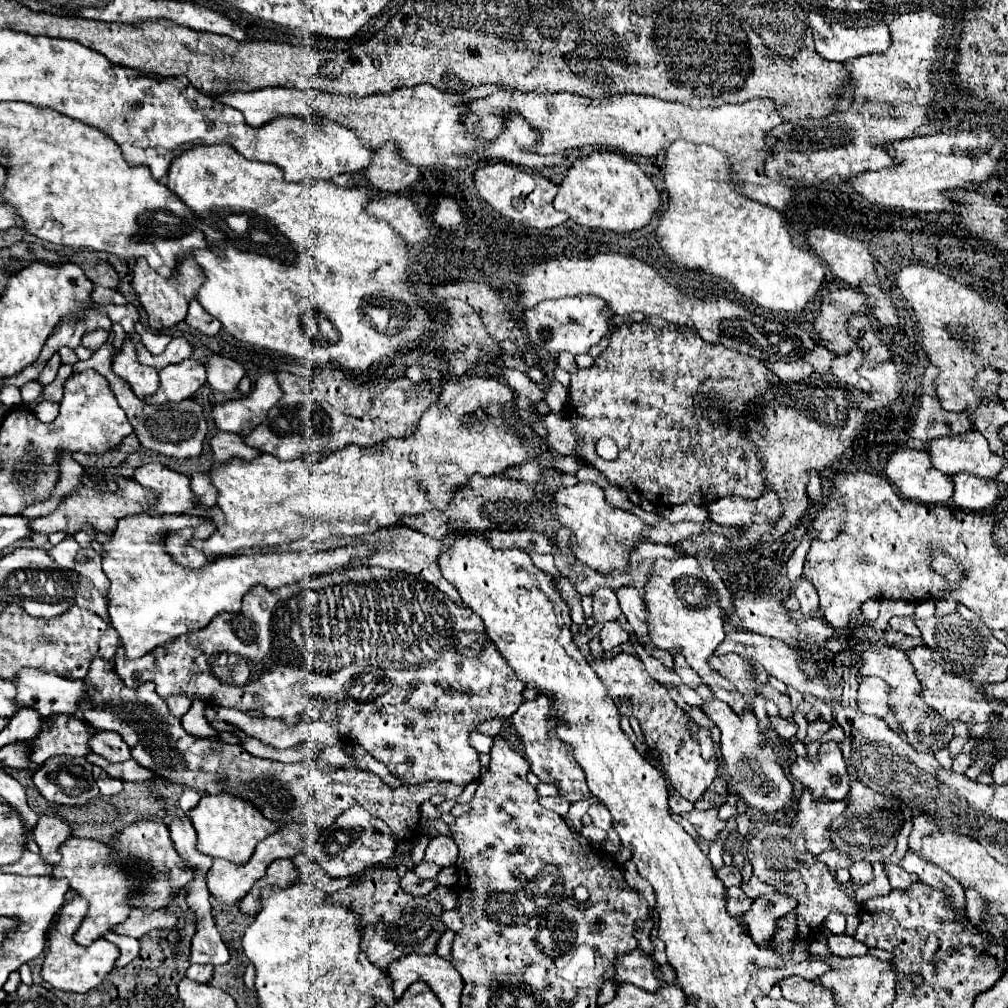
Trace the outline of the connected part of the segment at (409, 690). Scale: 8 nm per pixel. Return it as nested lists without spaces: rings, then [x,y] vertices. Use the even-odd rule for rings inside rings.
[[[358,566],[358,568],[348,568],[348,570],[336,570],[334,574],[326,574],[322,578],[306,578],[302,582],[294,582],[290,586],[282,586],[282,590],[266,590],[264,586],[254,586],[252,590],[246,592],[246,598],[242,598],[242,610],[238,614],[220,614],[210,622],[206,630],[194,632],[194,634],[184,634],[182,638],[174,638],[172,642],[158,646],[144,654],[142,658],[130,660],[124,654],[124,648],[118,648],[116,652],[116,672],[120,680],[126,686],[140,686],[142,682],[154,682],[158,694],[166,700],[168,696],[182,694],[186,698],[198,698],[204,702],[212,702],[214,706],[226,706],[234,708],[240,712],[260,712],[266,718],[276,718],[282,720],[288,726],[296,726],[302,720],[316,720],[324,718],[326,722],[334,724],[342,738],[346,742],[358,744],[362,750],[366,750],[370,756],[374,756],[378,762],[382,762],[394,776],[404,778],[404,784],[422,784],[422,782],[452,782],[452,784],[468,784],[480,778],[480,760],[478,752],[470,746],[470,732],[476,730],[478,724],[500,718],[508,720],[514,710],[522,704],[520,694],[526,688],[526,684],[514,676],[514,670],[508,666],[508,662],[502,658],[494,642],[490,642],[484,624],[480,618],[462,606],[456,606],[452,600],[446,598],[436,586],[430,586],[430,582],[424,582],[418,576],[406,574],[406,572],[394,572],[394,570],[384,570],[380,566]],[[214,654],[236,654],[252,664],[252,676],[246,684],[236,686],[236,684],[226,684],[214,676],[214,672],[206,672],[206,666]]]

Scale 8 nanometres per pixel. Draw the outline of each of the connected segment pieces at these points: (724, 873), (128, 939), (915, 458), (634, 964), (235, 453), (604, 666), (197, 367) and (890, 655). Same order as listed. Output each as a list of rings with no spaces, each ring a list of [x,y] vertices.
[[[722,866],[718,872],[716,872],[718,880],[730,888],[730,886],[740,886],[742,884],[742,878],[740,878],[740,872],[736,870],[736,866]]]
[[[110,932],[110,934],[104,934],[104,938],[110,940],[110,942],[114,942],[114,944],[120,948],[118,968],[122,968],[122,966],[126,966],[130,960],[134,960],[136,954],[138,954],[138,950],[140,950],[140,942],[134,940],[132,936],[118,936],[118,934]]]
[[[898,450],[888,458],[884,472],[910,500],[924,504],[948,504],[952,500],[952,476],[936,470],[928,452]]]
[[[636,948],[630,954],[618,958],[614,982],[618,984],[630,982],[646,992],[656,992],[662,986],[662,980],[658,978],[656,972],[658,972],[658,964],[652,962],[652,958],[644,950]]]
[[[218,432],[214,438],[212,438],[212,452],[214,452],[214,458],[218,462],[228,462],[232,458],[240,458],[240,460],[246,460],[250,462],[252,458],[256,458],[258,454],[262,454],[258,448],[252,448],[248,446],[242,436],[238,434],[230,434],[230,432]]]
[[[620,652],[612,660],[594,660],[588,658],[592,668],[596,670],[602,684],[608,688],[610,696],[616,700],[616,706],[622,716],[636,716],[640,720],[646,744],[658,752],[660,762],[664,764],[668,772],[670,784],[684,796],[688,802],[696,802],[706,788],[712,784],[712,780],[718,774],[718,766],[714,762],[706,762],[700,756],[700,746],[690,734],[690,718],[688,712],[676,706],[676,702],[670,698],[668,690],[658,684],[644,668],[642,660],[636,654]]]
[[[186,358],[178,364],[168,364],[160,370],[160,388],[148,404],[178,402],[190,398],[206,382],[206,364],[194,358]]]
[[[870,645],[870,647],[858,658],[852,660],[852,666],[856,662],[862,662],[860,666],[860,676],[880,676],[888,682],[892,688],[892,706],[894,706],[894,716],[900,722],[900,728],[906,732],[908,742],[920,750],[920,752],[938,752],[940,748],[948,746],[948,740],[952,738],[952,724],[946,722],[934,708],[930,708],[924,698],[922,698],[921,683],[916,678],[916,670],[908,658],[906,652],[896,650],[892,646],[884,646],[880,649]]]

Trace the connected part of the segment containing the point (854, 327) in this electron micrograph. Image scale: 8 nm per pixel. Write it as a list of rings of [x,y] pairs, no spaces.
[[[854,314],[852,318],[848,321],[849,332],[860,332],[866,329],[870,324],[867,315]]]

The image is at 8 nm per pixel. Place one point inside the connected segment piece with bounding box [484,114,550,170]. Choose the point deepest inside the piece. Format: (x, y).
(516, 144)

